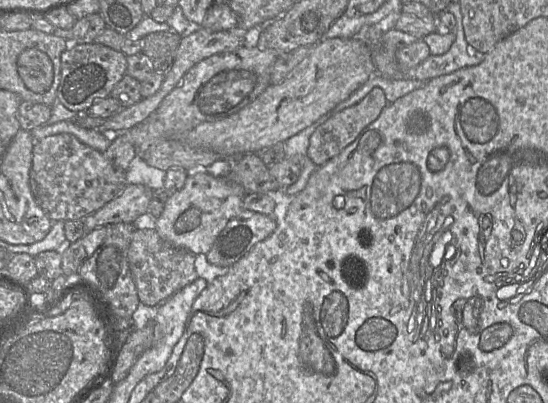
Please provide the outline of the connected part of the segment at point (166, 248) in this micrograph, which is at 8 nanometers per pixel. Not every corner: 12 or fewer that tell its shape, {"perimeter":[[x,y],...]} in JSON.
{"perimeter":[[155,228],[131,236],[128,261],[149,307],[194,282],[195,255]]}

